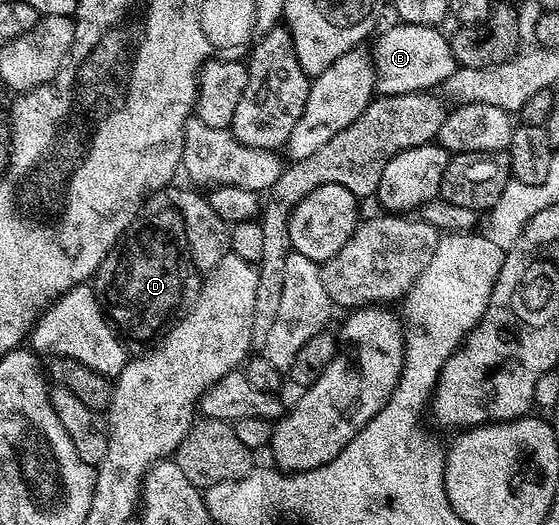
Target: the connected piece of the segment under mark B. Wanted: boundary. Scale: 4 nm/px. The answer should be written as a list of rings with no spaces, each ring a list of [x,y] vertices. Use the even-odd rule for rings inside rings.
[[[394,22],[375,42],[374,48],[372,47],[372,61],[379,97],[434,90],[454,73],[456,65],[447,33],[438,31],[442,30],[437,27]]]

